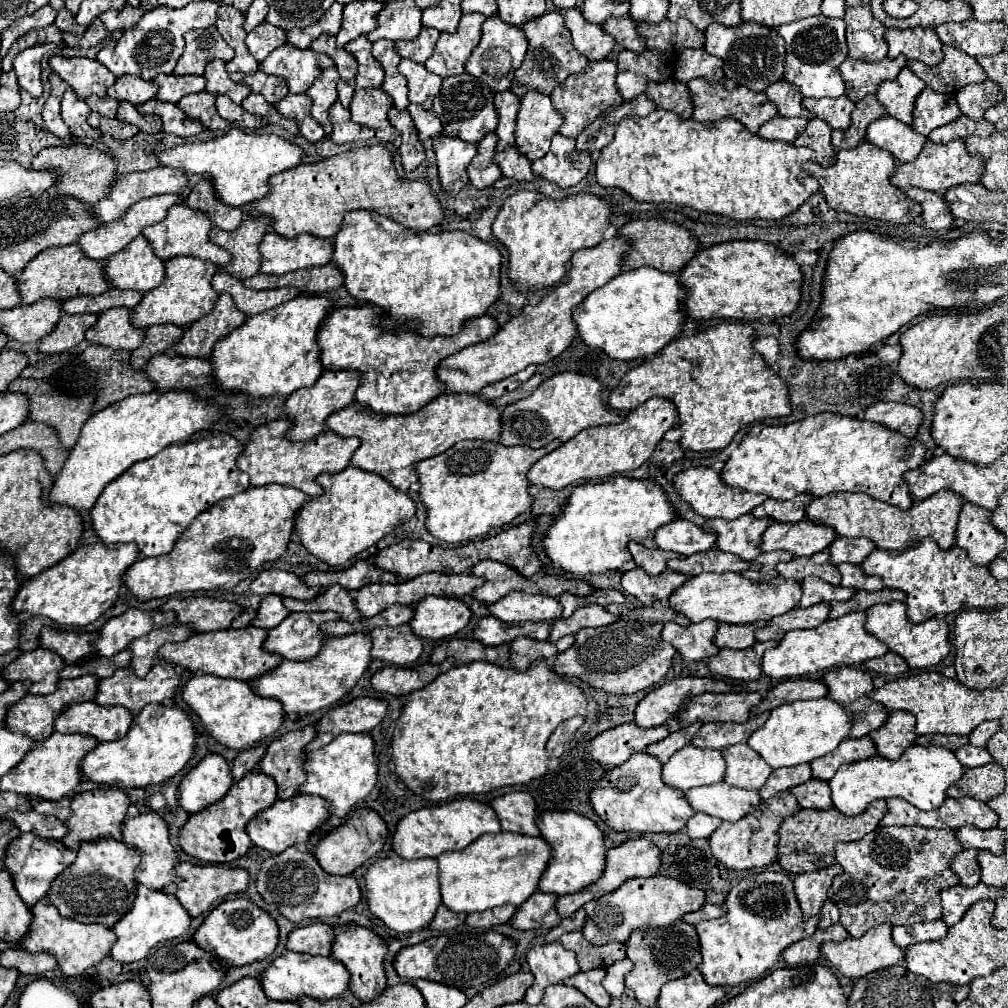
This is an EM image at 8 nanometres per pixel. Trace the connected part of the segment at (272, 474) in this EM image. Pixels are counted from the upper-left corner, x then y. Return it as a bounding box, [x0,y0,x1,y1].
[236,419,358,497]

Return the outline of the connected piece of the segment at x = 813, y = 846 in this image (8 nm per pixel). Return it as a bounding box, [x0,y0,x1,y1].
[778,799,888,875]

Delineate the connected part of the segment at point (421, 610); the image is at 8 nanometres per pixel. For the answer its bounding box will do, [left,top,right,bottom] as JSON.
[412,597,472,639]

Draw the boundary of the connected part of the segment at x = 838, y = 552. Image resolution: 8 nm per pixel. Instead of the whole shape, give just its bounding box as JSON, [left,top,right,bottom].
[830,537,874,565]

